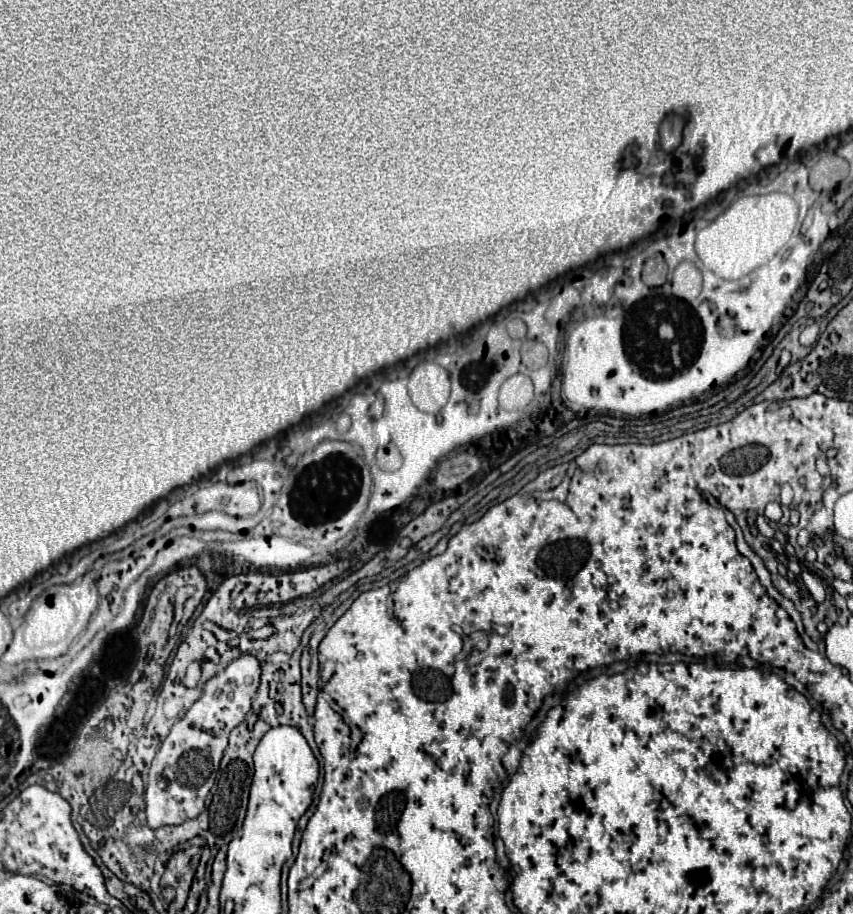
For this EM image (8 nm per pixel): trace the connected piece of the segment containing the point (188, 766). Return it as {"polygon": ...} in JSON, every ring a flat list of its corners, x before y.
{"polygon":[[242,655,234,659,224,671,220,671,206,683,202,697,170,729,168,737,164,739,152,761,148,785,144,791,150,829,162,825,180,825,198,817,204,811,204,801,216,781,220,759,228,745,228,735,238,723,242,723,246,713,250,711,258,683,260,661,252,655]]}

